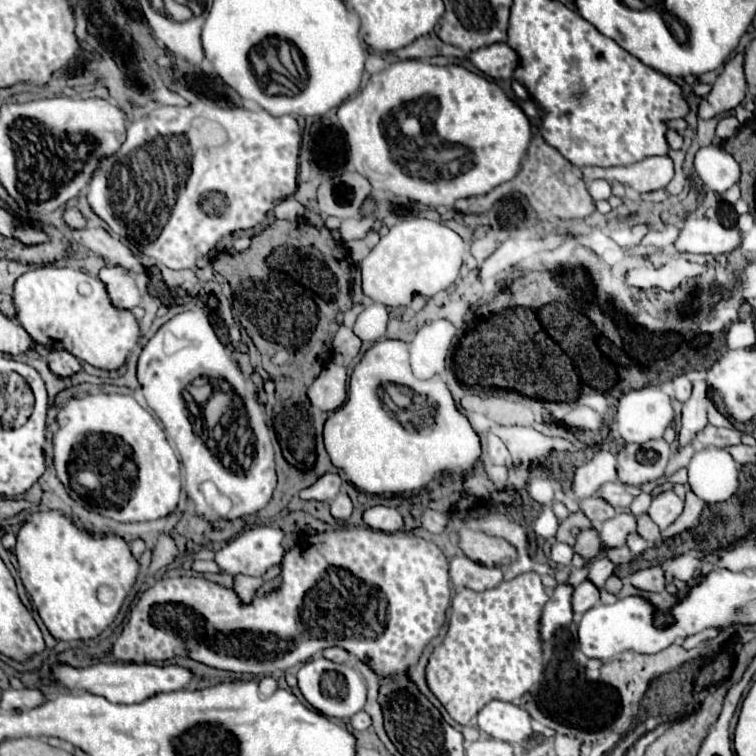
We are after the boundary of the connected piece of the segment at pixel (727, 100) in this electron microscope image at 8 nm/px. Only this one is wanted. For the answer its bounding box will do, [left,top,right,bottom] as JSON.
[699,54,745,120]

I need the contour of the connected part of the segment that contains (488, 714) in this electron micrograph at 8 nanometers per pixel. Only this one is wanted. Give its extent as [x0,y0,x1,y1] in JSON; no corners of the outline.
[475,700,531,742]

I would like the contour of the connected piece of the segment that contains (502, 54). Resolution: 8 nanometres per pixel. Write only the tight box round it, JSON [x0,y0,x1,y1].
[469,42,517,80]

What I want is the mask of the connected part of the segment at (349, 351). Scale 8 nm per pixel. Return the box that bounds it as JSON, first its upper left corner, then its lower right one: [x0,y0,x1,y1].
[333,326,361,358]

